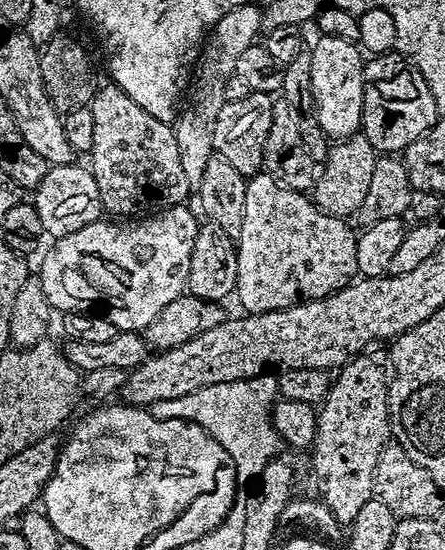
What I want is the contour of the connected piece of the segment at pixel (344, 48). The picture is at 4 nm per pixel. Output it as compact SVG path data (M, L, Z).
M319 36L314 49L309 50L310 72L308 88L314 96L318 125L331 139L341 139L359 132L362 128L365 75L364 53L355 42L338 36Z

